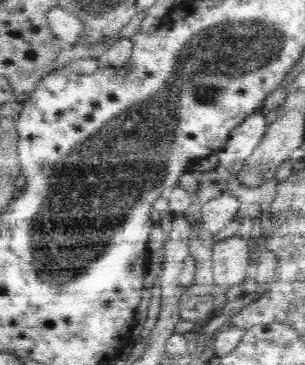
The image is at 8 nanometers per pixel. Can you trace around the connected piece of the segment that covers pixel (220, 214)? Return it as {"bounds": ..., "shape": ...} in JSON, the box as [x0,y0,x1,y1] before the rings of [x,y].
{"bounds":[201,191,244,235],"shape":[[[224,191],[218,197],[208,200],[201,207],[204,228],[215,235],[229,225],[244,205],[236,196]]]}

